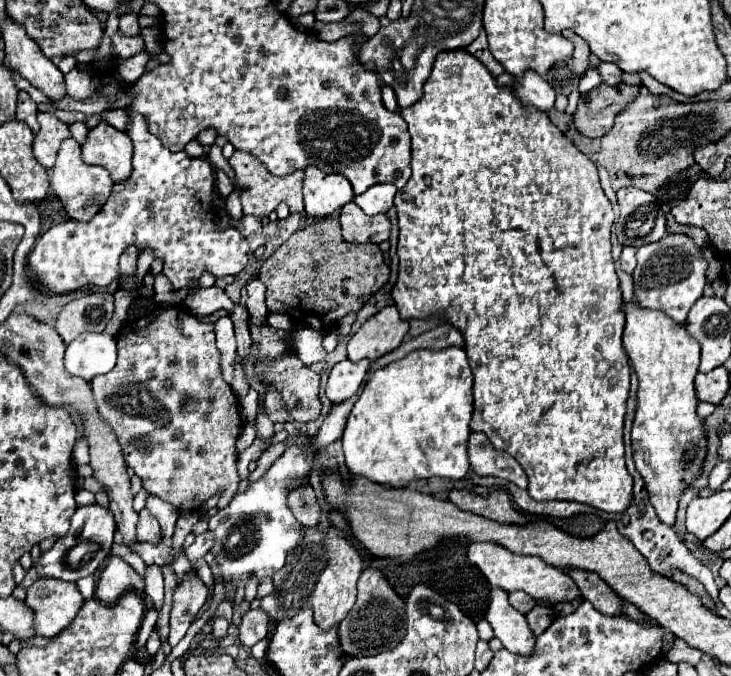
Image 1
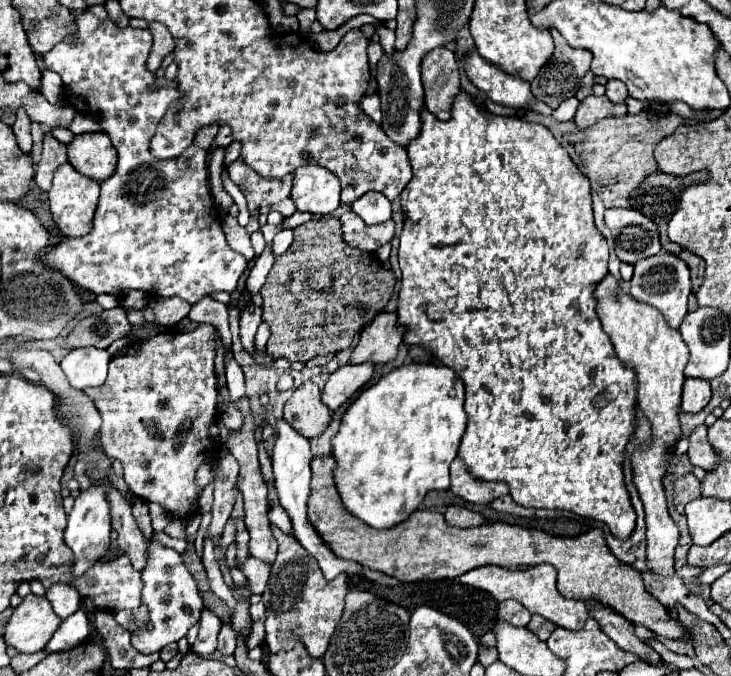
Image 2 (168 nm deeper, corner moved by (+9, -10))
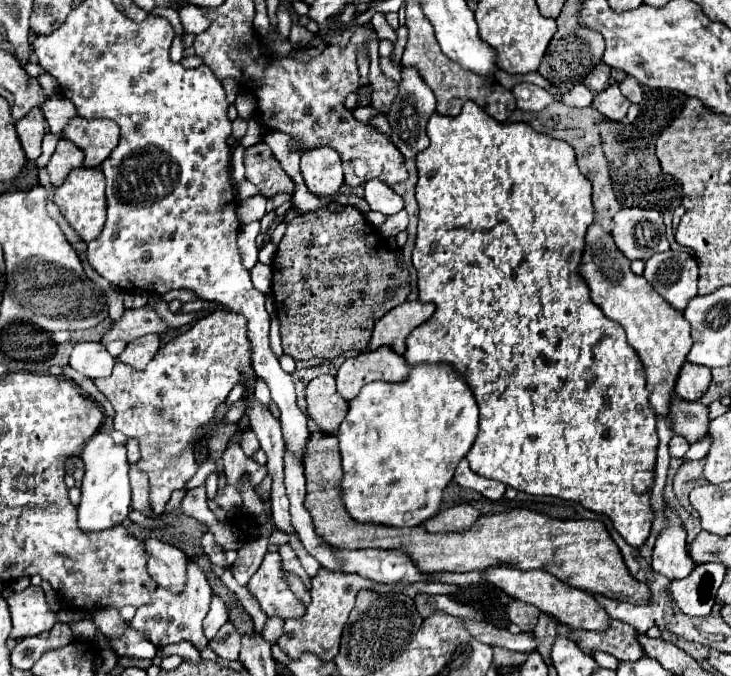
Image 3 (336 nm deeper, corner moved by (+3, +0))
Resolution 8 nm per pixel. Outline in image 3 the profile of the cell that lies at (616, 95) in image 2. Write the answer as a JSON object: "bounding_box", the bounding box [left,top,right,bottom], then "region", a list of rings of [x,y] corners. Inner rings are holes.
{"bounding_box":[620,78,642,104],"region":[[[626,78],[622,84],[620,84],[620,90],[622,90],[622,94],[630,100],[630,102],[634,102],[634,104],[640,104],[642,102],[642,86],[638,84],[638,80],[634,80],[634,78]]]}

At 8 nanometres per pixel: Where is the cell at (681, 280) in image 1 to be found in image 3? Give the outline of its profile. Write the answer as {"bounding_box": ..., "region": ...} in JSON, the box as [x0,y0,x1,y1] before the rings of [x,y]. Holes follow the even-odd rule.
{"bounding_box":[644,252,698,310],"region":[[[662,252],[662,254],[654,254],[652,258],[646,260],[646,270],[644,270],[644,278],[652,284],[654,290],[658,290],[664,300],[674,306],[676,310],[684,310],[688,300],[692,300],[698,294],[698,264],[696,258],[690,256],[688,252]]]}

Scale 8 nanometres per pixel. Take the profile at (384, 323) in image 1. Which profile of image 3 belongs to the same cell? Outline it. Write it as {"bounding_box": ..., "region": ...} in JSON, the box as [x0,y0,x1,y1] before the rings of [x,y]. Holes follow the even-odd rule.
{"bounding_box":[370,302,436,354],"region":[[[404,302],[402,306],[390,310],[382,320],[376,322],[372,332],[370,350],[376,350],[380,346],[390,346],[394,352],[404,354],[406,352],[406,338],[408,334],[432,318],[436,306],[424,304],[424,302]]]}

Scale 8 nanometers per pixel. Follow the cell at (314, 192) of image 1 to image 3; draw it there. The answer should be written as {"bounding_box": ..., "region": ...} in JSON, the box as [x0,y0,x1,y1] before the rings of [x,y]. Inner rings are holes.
{"bounding_box":[300,146,344,196],"region":[[[330,146],[302,152],[300,168],[308,190],[316,196],[334,196],[344,182],[340,156]]]}

